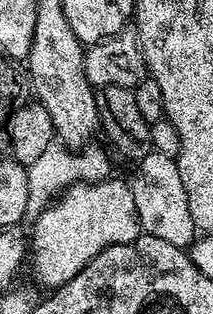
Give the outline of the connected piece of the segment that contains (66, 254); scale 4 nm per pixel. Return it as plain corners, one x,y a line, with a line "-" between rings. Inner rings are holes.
114,176
68,186
54,204
37,215
34,222
35,235
33,232
29,238
29,266
31,264
36,280
46,288
65,285
85,268
85,264
89,264
89,260
93,260
93,256
110,246
129,244
141,233
131,187

